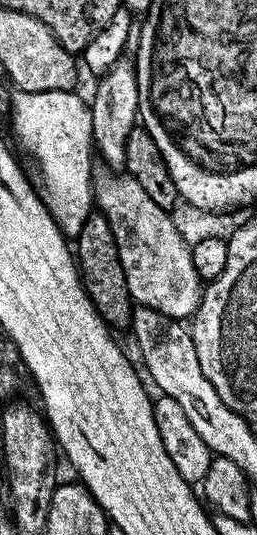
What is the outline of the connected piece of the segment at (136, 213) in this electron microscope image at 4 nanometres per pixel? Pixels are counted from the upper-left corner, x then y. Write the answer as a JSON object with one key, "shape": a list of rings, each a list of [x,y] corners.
{"shape":[[[96,169],[93,174],[93,202],[98,213],[109,220],[109,228],[113,228],[113,240],[117,240],[117,252],[121,256],[121,268],[125,268],[125,284],[131,293],[131,301],[167,317],[190,319],[203,299],[205,283],[197,276],[197,268],[193,268],[189,242],[175,227],[172,215],[157,208],[130,174],[102,169]]]}

